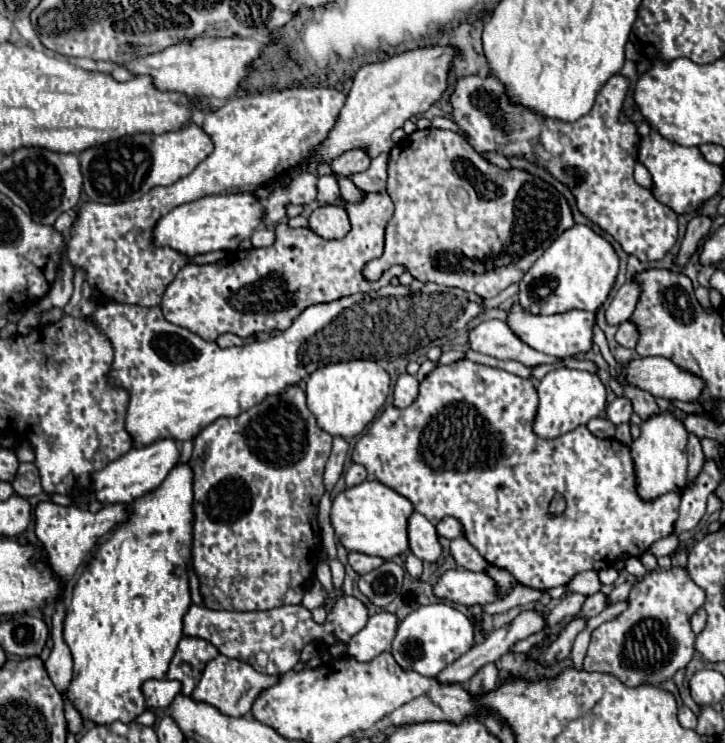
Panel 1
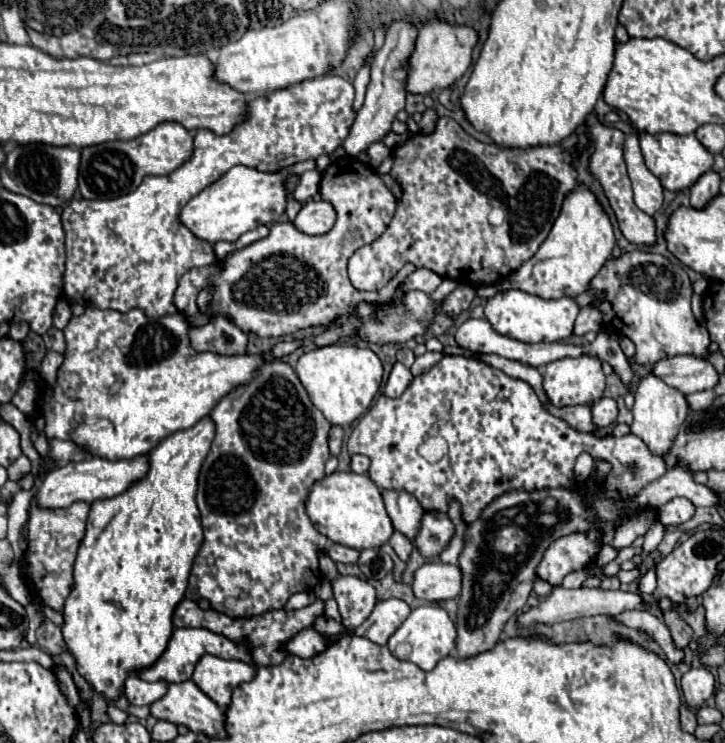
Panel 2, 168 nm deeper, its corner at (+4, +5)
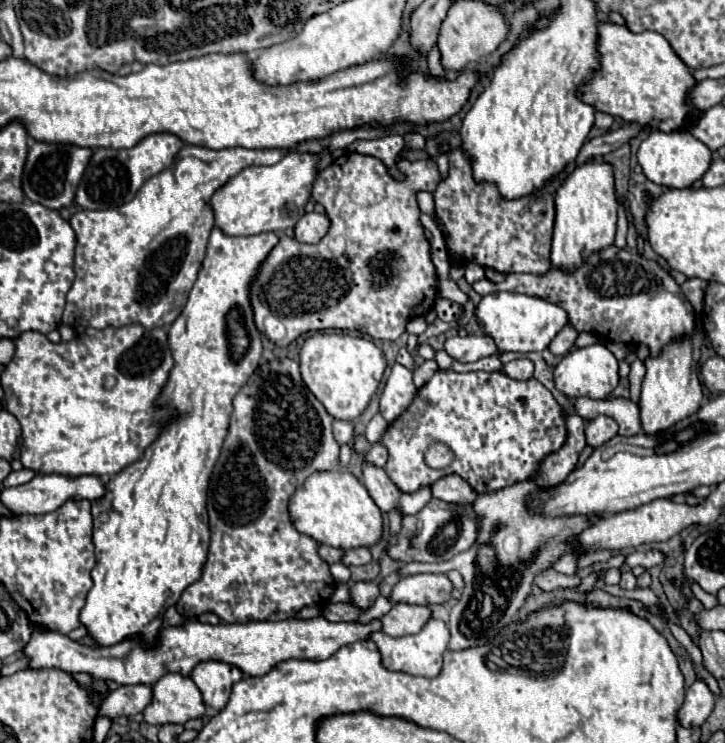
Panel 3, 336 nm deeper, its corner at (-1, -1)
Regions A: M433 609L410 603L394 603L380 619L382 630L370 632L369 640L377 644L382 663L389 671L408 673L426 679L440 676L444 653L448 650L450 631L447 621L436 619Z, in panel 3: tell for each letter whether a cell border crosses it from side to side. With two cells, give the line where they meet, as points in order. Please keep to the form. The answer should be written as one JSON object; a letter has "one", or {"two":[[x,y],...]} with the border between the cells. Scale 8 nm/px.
{"A":{"two":[[433,614],[413,634],[393,637],[381,632]]}}

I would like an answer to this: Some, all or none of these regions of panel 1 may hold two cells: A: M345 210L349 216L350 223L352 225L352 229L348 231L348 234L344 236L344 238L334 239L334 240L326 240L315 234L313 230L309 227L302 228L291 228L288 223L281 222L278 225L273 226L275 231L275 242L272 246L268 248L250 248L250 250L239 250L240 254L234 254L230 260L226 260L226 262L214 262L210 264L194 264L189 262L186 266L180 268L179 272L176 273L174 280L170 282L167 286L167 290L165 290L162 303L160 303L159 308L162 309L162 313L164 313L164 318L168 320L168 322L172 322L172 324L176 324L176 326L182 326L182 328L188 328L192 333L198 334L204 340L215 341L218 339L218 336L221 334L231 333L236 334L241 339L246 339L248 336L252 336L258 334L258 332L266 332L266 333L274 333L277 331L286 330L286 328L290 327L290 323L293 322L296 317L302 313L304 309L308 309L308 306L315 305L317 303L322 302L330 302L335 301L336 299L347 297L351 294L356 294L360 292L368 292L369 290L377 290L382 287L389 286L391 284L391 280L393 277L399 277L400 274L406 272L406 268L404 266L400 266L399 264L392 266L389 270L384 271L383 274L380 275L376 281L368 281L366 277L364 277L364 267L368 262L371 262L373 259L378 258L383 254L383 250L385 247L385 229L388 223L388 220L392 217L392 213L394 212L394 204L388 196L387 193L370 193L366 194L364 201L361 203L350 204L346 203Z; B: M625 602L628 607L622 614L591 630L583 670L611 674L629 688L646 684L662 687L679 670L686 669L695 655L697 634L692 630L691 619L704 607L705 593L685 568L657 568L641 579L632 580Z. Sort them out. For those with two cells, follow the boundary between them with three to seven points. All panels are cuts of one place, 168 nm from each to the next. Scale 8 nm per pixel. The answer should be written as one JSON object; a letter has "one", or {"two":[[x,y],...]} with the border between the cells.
{"A":"one","B":"one"}

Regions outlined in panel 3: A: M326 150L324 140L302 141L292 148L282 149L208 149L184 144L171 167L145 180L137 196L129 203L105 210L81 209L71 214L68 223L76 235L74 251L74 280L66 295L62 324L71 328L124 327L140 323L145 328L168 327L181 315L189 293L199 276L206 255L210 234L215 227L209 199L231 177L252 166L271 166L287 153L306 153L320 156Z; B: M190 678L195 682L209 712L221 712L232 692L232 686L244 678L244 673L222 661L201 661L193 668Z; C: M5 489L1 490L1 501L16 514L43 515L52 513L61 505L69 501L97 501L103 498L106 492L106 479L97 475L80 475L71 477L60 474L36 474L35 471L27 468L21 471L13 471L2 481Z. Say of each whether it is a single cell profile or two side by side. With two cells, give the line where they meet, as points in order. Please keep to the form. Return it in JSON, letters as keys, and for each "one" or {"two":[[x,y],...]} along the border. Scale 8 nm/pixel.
{"A":"one","B":"one","C":{"two":[[36,474],[27,482],[5,488]]}}

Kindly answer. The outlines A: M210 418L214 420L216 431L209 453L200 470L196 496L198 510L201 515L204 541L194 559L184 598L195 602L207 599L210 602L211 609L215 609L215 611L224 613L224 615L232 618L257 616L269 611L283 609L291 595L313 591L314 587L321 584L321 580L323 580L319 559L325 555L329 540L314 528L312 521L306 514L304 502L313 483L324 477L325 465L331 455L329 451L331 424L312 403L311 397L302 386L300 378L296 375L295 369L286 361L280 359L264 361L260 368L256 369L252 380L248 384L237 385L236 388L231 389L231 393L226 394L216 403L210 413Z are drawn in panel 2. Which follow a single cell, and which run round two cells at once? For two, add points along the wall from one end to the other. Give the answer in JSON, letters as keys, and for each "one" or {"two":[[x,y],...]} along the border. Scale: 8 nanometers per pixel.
{"A":"one"}

